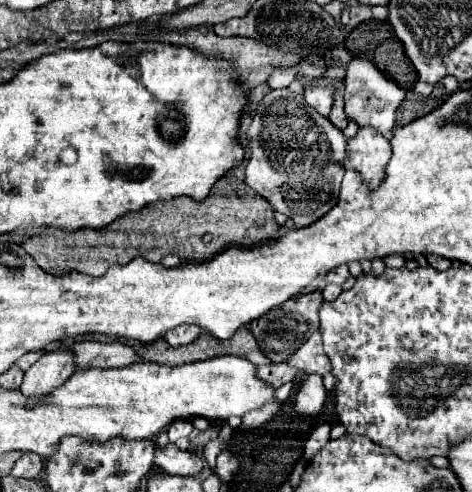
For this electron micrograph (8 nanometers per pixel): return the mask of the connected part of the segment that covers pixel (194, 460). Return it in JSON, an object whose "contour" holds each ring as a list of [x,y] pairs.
{"contour":[[[172,442],[166,448],[158,448],[156,466],[172,476],[198,476],[204,468],[204,458],[196,452],[182,452]]]}

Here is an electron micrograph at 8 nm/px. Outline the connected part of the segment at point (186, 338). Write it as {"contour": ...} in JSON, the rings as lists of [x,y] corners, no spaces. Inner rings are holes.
{"contour":[[[176,326],[164,338],[170,346],[182,346],[182,344],[190,344],[192,340],[196,340],[202,332],[204,330],[200,326]]]}

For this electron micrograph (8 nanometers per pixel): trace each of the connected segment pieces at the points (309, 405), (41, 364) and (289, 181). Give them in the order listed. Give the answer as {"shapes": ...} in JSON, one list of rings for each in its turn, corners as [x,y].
{"shapes":[[[[310,374],[302,382],[302,386],[300,386],[298,394],[296,394],[294,410],[300,412],[300,414],[306,414],[306,416],[316,416],[322,410],[324,400],[326,400],[326,388],[324,388],[322,376]]],[[[62,348],[60,352],[46,352],[26,370],[20,390],[28,400],[36,396],[50,396],[58,386],[62,386],[62,382],[68,380],[72,372],[74,364],[70,348]]],[[[280,92],[266,94],[252,114],[252,122],[248,128],[248,148],[250,160],[244,178],[246,186],[266,198],[278,212],[292,218],[296,226],[302,228],[306,224],[312,224],[338,202],[338,190],[344,178],[346,138],[342,130],[338,130],[328,118],[314,112],[314,108],[304,102],[302,94],[294,96],[288,92],[288,98],[280,98]]]]}

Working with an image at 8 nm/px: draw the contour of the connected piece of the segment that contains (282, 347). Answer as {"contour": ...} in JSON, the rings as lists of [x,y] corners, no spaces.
{"contour":[[[316,290],[312,294],[298,296],[296,300],[290,300],[270,312],[266,312],[262,318],[254,320],[250,324],[250,330],[260,346],[260,350],[270,358],[270,362],[286,362],[308,338],[312,332],[318,330],[318,310],[322,304],[322,294]]]}

